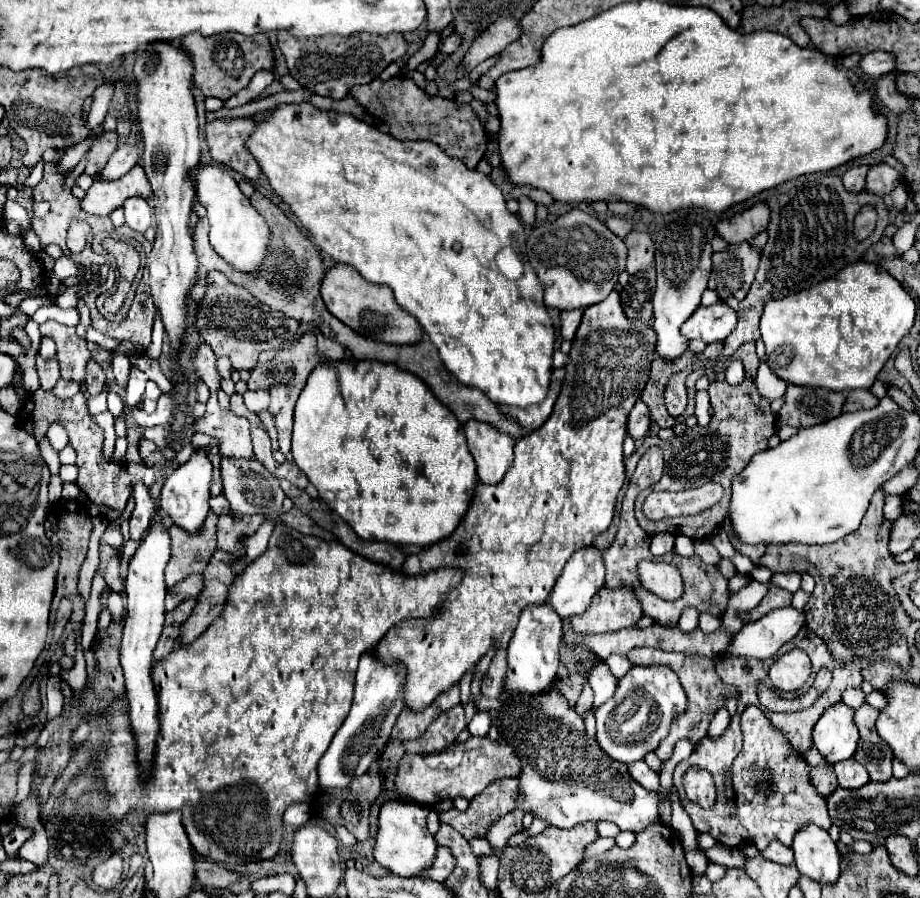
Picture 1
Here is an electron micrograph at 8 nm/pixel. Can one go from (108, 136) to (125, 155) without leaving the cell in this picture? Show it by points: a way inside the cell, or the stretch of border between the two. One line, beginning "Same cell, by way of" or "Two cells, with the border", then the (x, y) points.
Two cells, with the border (94, 176), (96, 174), (99, 174), (104, 169), (104, 163), (108, 161), (108, 157), (113, 156), (113, 153), (118, 149), (120, 143)

